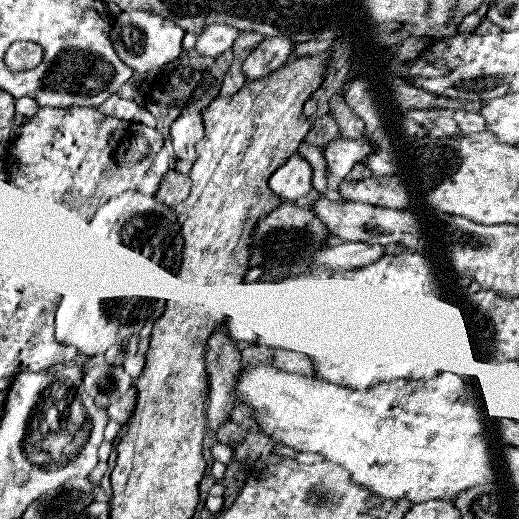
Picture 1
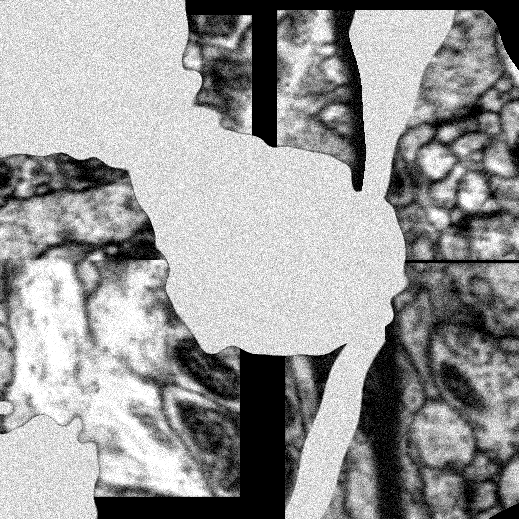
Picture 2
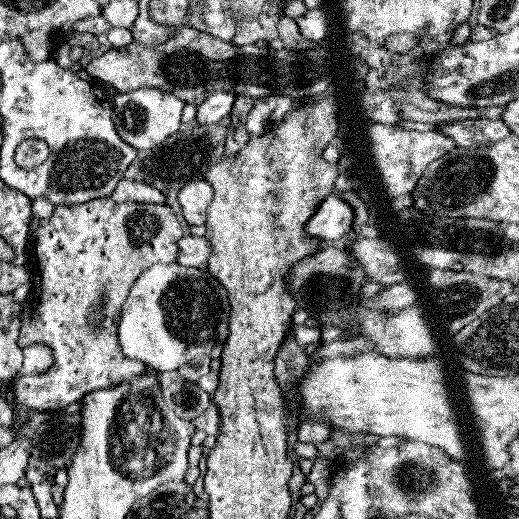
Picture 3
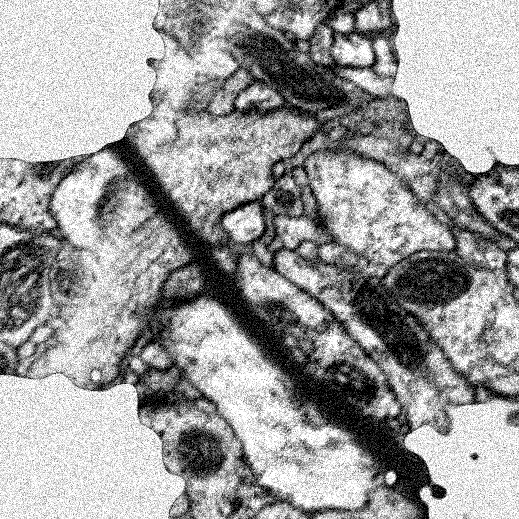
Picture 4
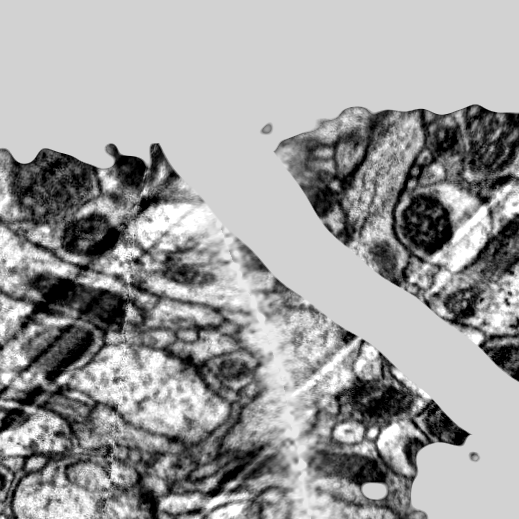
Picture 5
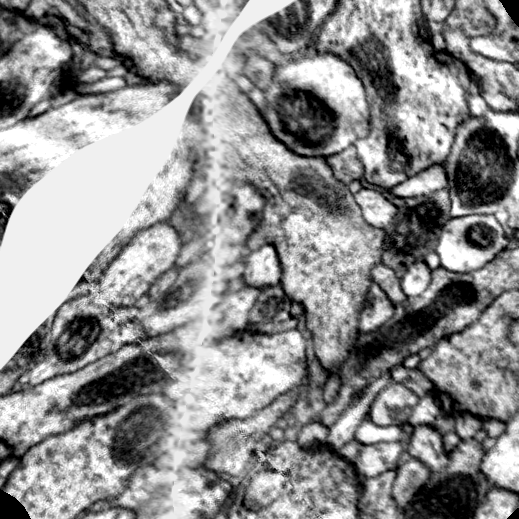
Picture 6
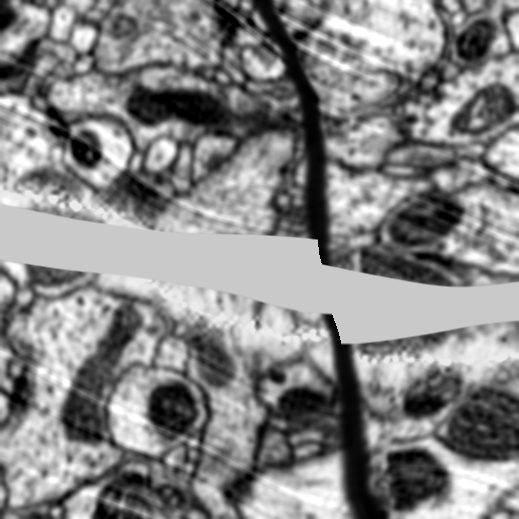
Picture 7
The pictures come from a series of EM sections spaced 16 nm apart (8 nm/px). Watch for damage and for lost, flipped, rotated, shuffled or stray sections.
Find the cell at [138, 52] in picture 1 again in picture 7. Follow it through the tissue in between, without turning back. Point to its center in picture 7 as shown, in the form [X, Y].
[98, 151]

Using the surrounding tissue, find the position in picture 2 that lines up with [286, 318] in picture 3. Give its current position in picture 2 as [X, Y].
[108, 238]

